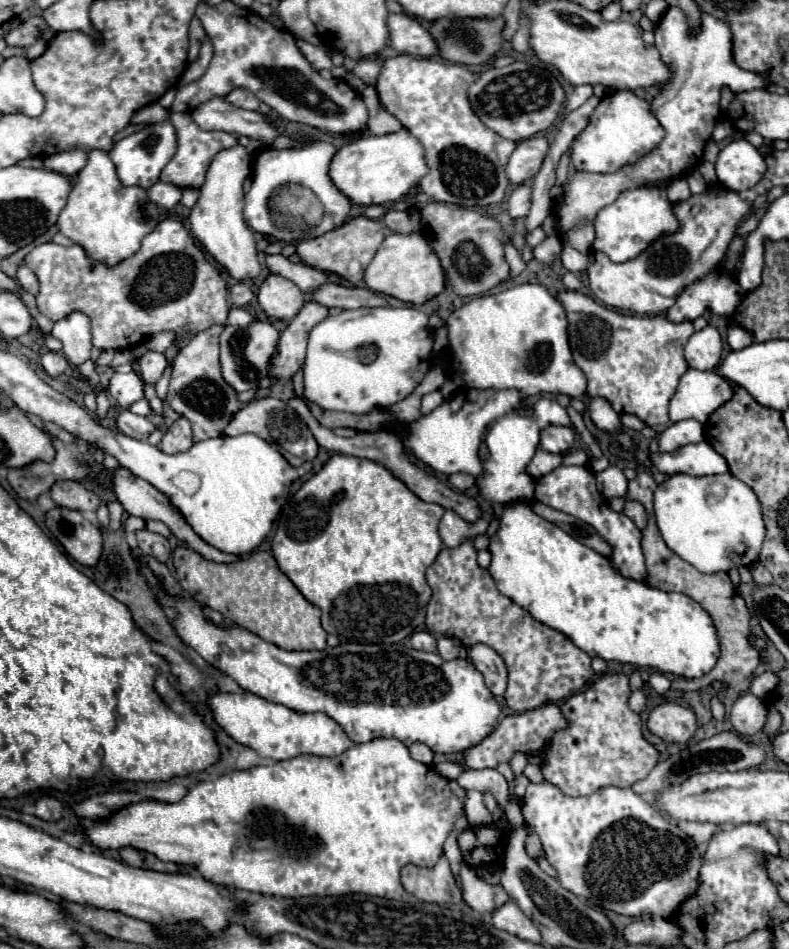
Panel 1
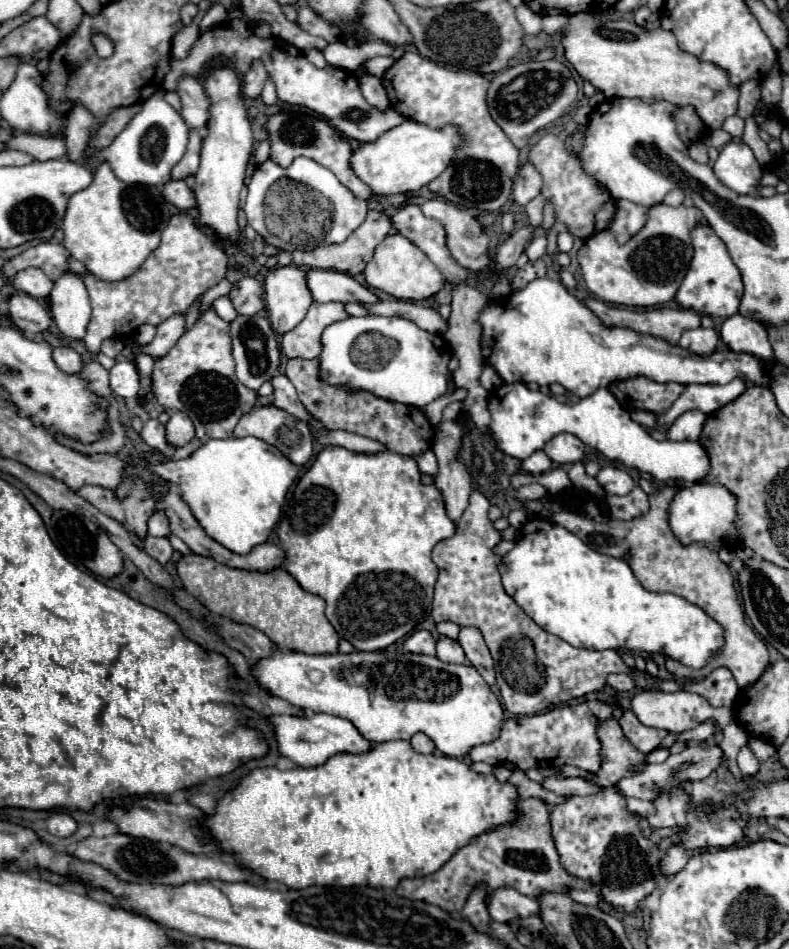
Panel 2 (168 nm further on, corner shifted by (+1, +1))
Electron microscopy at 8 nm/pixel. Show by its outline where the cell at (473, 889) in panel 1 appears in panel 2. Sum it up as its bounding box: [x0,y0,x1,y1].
[487,888,539,924]

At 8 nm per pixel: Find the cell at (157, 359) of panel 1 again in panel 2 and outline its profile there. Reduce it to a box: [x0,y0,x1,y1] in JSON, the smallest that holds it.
[133,314,185,358]

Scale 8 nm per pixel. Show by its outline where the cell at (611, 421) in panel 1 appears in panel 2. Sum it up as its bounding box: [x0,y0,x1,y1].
[489,384,709,482]

